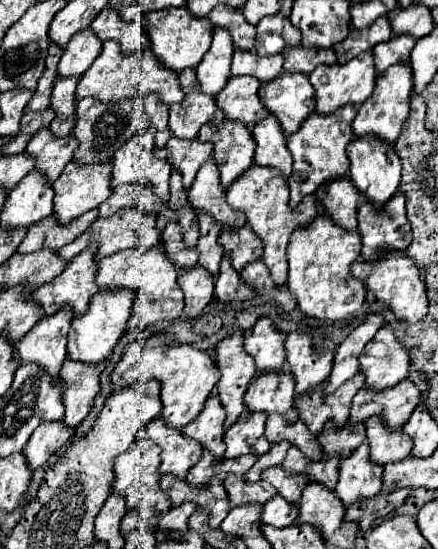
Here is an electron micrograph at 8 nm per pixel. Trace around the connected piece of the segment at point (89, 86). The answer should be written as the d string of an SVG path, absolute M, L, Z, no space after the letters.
M105 41L99 57L81 75L77 91L75 91L75 99L79 101L85 97L93 97L101 103L117 103L121 99L141 99L151 93L157 93L165 105L175 105L175 103L183 101L183 91L179 87L177 73L171 73L169 69L161 67L157 63L155 55L151 53L151 49L143 49L141 53L123 57L119 53L119 45L115 41Z

